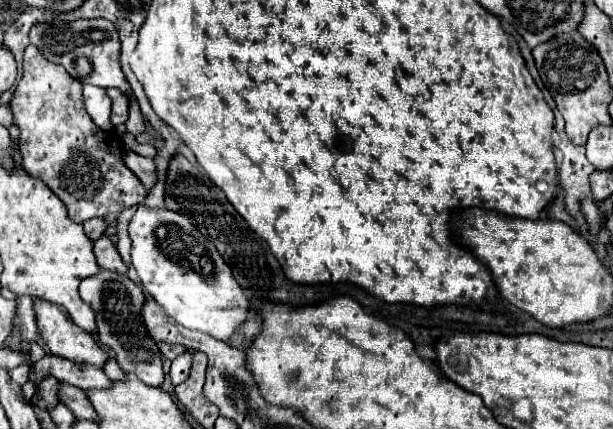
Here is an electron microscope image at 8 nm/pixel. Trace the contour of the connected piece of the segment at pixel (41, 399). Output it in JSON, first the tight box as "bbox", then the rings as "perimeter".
{"bbox":[34,376,58,410],"perimeter":[[[52,376],[44,378],[40,384],[38,384],[38,392],[34,396],[34,404],[40,408],[40,410],[54,410],[54,406],[58,404],[58,396],[56,396],[56,380]]]}

